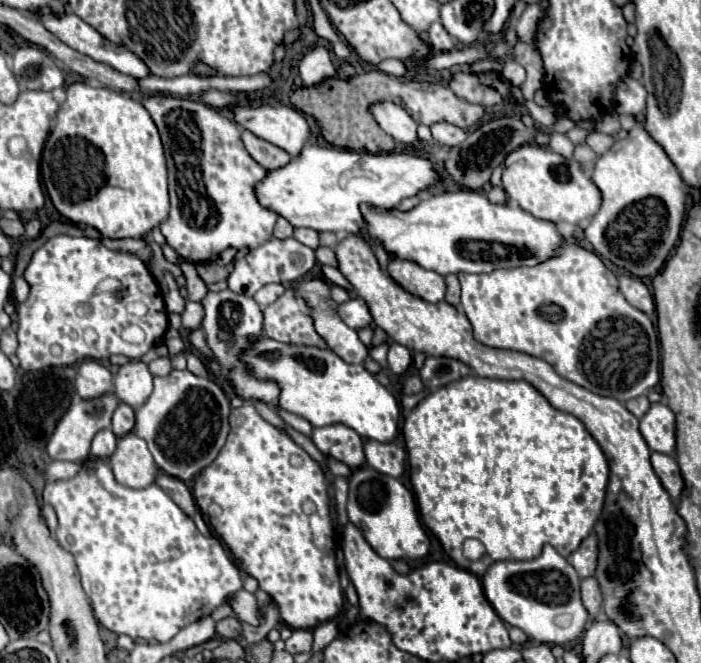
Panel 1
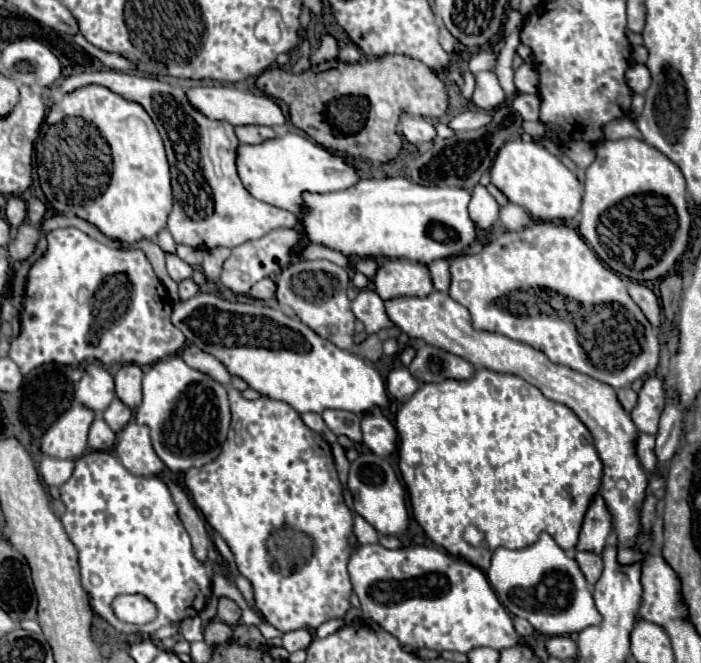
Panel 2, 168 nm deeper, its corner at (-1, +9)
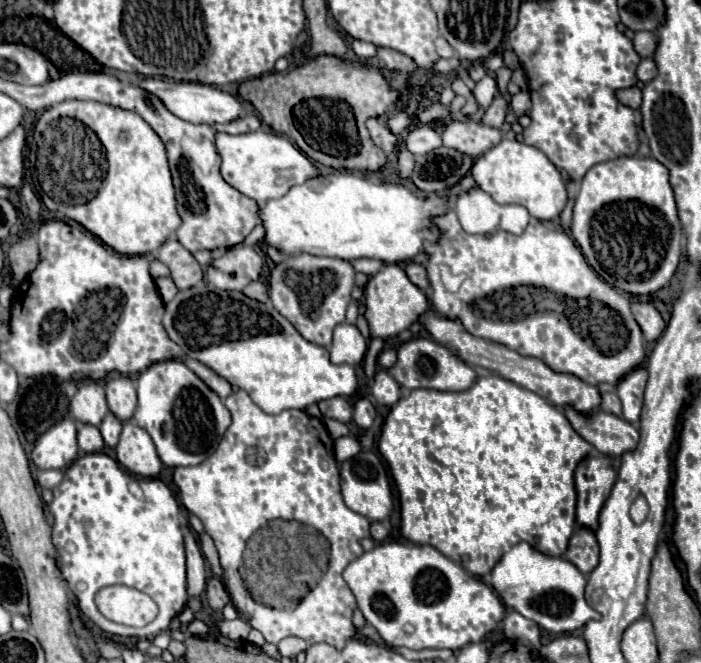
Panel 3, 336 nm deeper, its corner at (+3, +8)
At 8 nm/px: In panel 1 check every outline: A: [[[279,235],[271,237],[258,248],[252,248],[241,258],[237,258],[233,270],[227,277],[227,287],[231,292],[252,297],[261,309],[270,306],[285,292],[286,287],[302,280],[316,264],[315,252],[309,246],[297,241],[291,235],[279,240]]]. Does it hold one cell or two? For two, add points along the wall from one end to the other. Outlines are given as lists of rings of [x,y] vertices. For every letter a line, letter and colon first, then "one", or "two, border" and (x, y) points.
A: two, border (285, 287), (281, 283), (266, 283), (251, 296)

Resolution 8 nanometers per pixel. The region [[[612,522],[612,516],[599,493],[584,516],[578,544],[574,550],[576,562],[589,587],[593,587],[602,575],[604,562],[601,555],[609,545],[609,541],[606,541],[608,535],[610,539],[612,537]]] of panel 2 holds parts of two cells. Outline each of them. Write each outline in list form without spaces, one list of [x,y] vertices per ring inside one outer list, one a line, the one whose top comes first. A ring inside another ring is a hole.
[[[602,496],[594,498],[584,516],[578,544],[574,552],[589,551],[589,554],[603,555],[604,548],[609,545],[608,535],[612,537],[613,519],[610,516]]]
[[[589,551],[574,552],[576,562],[580,566],[580,571],[584,575],[588,586],[593,587],[602,575],[604,566],[603,559],[600,555],[589,554]]]

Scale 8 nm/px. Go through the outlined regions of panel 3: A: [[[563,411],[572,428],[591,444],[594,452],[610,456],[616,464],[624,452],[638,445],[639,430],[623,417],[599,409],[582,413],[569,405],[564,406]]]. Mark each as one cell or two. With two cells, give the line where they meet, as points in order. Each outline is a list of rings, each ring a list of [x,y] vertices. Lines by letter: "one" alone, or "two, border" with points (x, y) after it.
A: one

